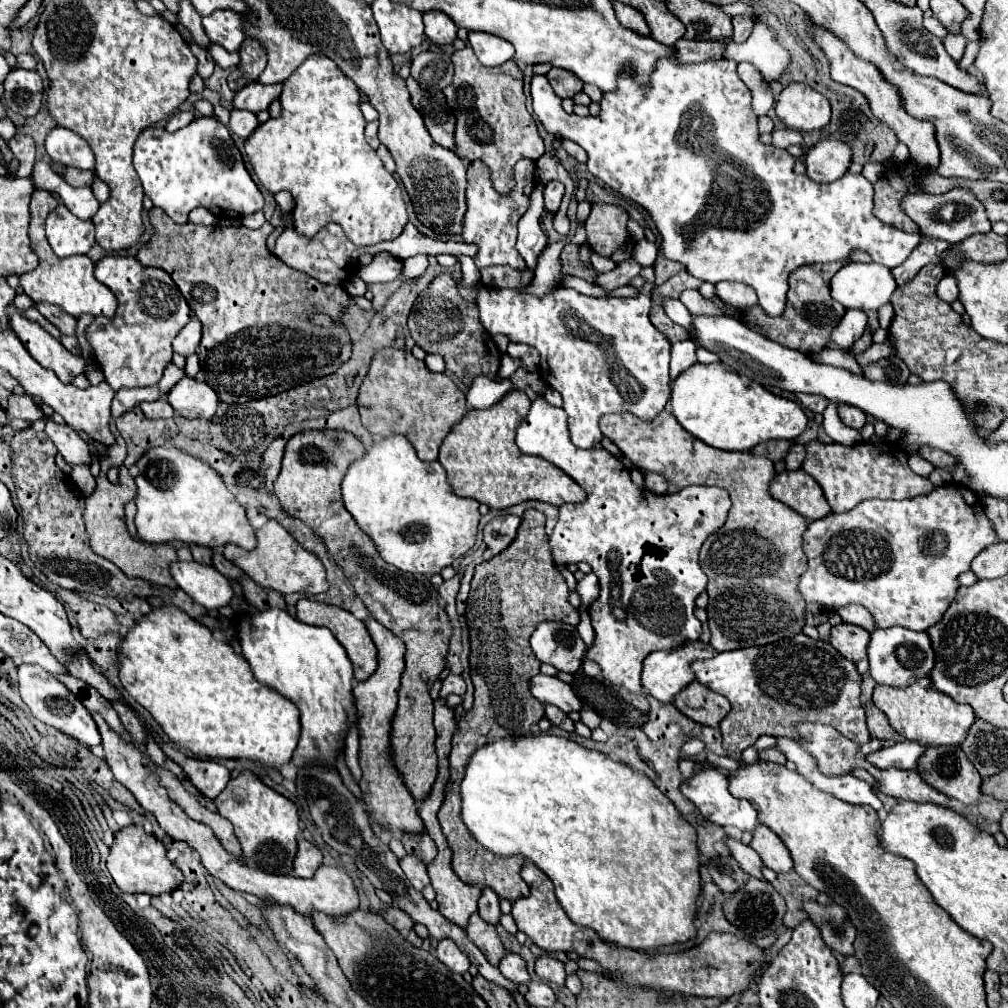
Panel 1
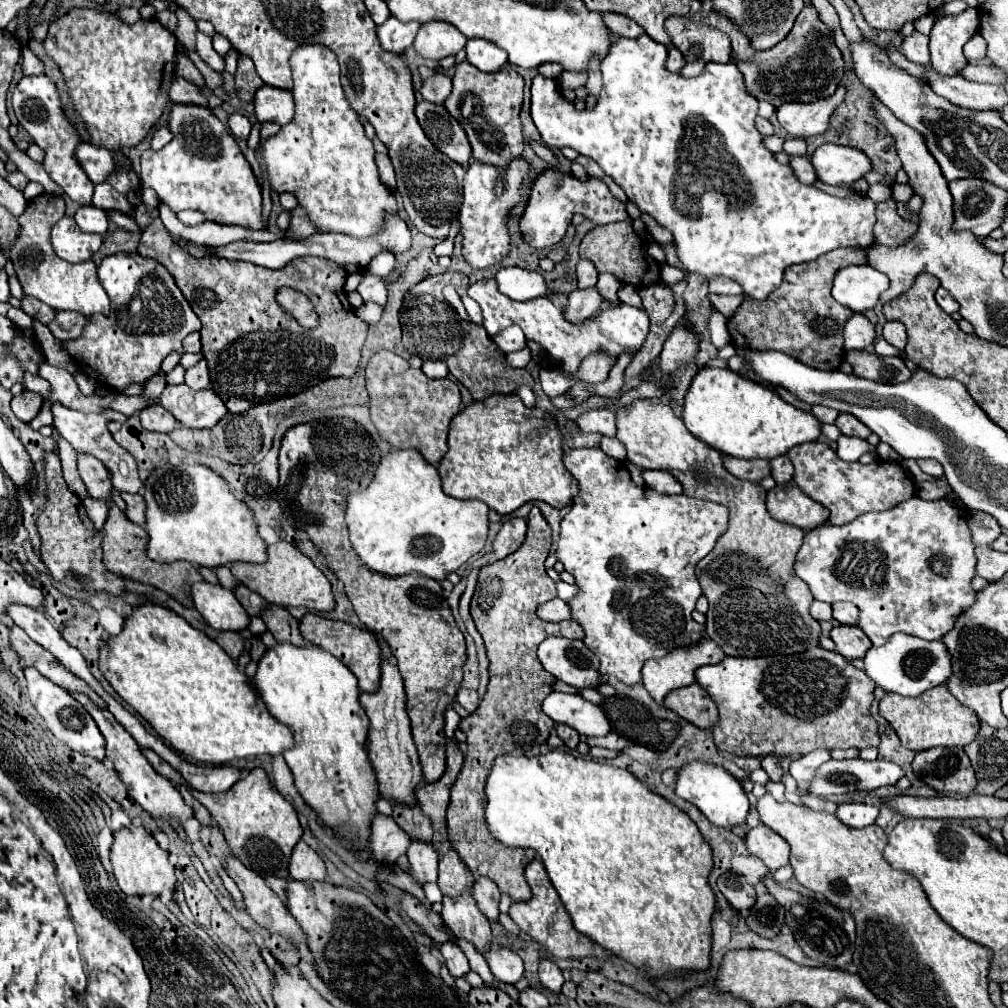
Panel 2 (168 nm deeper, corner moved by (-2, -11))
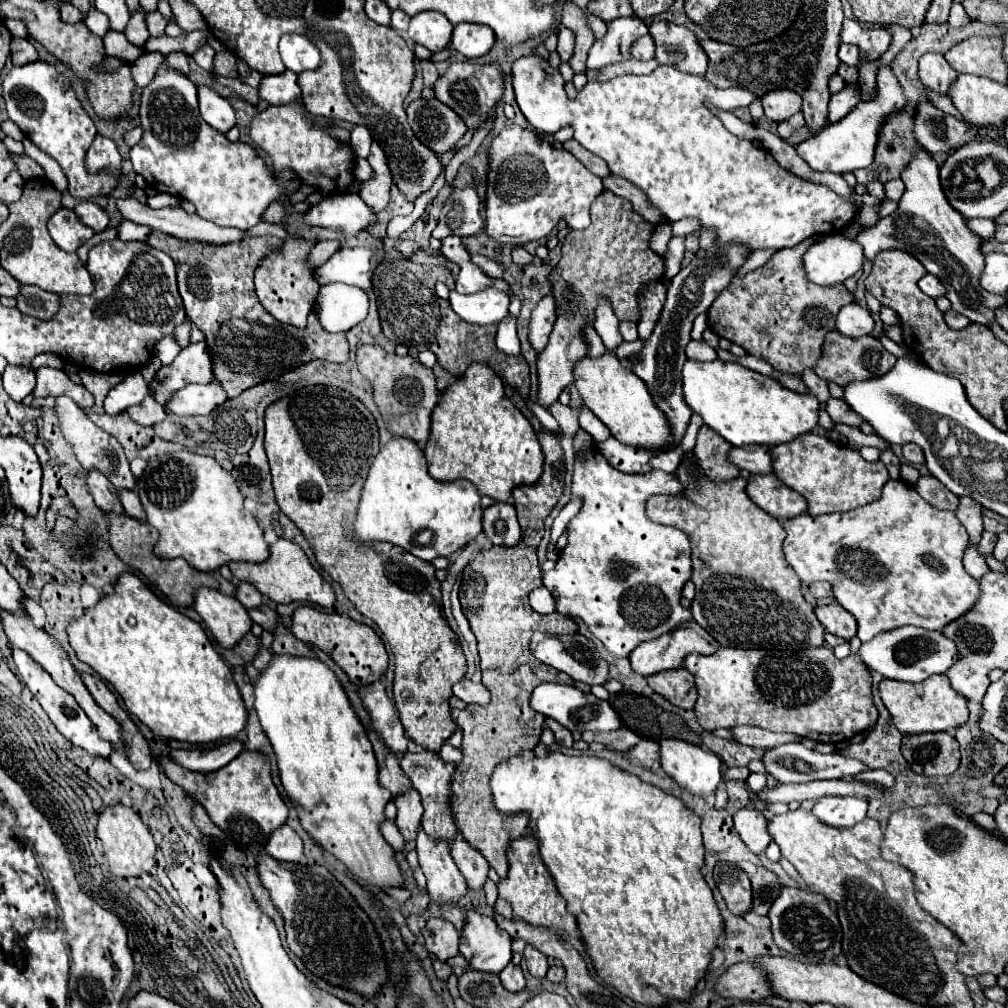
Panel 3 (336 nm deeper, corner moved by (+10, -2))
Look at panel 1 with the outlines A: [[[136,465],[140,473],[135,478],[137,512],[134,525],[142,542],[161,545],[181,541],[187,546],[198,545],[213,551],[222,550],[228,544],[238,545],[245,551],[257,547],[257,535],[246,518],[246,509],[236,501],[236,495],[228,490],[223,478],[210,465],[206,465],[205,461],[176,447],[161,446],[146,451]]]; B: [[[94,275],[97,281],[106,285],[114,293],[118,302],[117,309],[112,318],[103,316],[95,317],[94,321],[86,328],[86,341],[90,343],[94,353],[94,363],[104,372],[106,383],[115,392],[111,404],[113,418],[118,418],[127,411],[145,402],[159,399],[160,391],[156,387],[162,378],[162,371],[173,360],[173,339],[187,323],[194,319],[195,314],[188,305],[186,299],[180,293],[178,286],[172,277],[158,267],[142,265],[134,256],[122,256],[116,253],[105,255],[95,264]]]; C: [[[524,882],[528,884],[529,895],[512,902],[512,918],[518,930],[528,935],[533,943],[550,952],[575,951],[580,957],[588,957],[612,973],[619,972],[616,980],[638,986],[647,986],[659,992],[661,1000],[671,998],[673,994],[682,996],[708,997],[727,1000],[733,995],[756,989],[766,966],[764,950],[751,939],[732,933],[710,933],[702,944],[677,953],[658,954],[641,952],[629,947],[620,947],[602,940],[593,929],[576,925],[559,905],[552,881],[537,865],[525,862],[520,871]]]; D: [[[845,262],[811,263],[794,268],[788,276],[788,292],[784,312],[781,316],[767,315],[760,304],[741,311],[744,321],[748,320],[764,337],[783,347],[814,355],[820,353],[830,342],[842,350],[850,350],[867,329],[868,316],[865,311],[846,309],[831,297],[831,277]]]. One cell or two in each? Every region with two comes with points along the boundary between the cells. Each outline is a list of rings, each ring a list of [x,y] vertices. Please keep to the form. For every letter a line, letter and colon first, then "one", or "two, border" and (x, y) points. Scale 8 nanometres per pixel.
A: one
B: two, border (155, 386), (122, 387), (114, 391)
C: one
D: two, border (846, 309), (830, 335), (832, 341)

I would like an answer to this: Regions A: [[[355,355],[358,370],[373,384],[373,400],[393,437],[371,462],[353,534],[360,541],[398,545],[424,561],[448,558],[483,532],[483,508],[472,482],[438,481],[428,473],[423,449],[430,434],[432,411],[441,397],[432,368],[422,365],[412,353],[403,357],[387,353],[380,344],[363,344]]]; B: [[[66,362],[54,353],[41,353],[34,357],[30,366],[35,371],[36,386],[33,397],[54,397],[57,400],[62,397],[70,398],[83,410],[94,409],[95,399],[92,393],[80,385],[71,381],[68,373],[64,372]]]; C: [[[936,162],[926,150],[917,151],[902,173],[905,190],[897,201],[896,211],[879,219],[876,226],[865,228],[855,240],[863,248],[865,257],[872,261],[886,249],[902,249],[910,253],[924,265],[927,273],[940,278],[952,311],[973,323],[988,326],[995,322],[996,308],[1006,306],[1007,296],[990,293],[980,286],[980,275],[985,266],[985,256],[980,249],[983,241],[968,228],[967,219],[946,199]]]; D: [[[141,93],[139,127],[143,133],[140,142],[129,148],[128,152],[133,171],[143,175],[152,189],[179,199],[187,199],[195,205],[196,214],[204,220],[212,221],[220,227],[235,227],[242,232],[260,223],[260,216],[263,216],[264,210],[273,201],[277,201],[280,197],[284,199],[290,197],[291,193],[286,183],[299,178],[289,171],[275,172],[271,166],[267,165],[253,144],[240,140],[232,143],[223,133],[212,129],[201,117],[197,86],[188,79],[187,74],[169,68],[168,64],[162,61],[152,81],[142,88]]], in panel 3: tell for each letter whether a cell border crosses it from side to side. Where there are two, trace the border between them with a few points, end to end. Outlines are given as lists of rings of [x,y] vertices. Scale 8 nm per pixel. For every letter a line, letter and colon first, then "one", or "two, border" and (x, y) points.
A: two, border (393, 436), (411, 438), (422, 450)
B: two, border (34, 370), (41, 365), (52, 366), (62, 370)
C: one
D: one

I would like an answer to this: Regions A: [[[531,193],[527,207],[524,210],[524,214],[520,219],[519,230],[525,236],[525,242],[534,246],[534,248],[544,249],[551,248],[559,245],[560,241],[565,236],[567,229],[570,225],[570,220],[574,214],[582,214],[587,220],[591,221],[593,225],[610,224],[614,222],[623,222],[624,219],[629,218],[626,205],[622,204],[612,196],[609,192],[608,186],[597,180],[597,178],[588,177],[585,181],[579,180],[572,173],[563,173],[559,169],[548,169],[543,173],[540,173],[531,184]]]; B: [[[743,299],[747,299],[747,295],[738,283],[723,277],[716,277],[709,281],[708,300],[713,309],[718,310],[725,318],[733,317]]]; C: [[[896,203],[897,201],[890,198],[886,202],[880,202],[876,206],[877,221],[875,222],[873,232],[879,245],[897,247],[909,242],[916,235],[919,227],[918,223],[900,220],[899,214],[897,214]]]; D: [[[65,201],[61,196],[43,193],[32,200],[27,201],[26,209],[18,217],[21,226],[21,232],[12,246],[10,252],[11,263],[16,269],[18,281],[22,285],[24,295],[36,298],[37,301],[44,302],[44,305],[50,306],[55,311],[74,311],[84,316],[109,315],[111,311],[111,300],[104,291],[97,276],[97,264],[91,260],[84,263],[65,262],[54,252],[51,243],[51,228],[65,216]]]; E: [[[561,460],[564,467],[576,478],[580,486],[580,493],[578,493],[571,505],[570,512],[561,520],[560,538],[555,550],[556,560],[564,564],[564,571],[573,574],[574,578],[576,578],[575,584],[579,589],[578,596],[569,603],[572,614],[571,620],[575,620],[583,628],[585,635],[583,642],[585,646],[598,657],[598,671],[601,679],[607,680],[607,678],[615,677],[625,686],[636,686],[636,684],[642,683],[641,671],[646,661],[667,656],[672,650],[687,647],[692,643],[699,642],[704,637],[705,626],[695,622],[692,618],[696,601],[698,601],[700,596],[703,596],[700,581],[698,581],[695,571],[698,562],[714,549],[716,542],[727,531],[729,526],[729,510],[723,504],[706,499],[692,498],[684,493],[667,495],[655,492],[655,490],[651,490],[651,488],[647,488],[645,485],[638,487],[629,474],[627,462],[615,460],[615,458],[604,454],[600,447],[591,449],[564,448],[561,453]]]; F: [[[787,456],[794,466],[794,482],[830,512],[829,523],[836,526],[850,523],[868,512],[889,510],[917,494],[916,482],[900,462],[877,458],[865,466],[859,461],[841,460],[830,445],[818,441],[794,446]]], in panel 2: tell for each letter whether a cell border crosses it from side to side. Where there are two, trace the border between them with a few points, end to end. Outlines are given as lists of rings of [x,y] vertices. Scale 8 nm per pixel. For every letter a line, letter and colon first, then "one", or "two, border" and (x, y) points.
A: one
B: two, border (709, 293), (732, 294), (742, 299)
C: one
D: one
E: one
F: one

